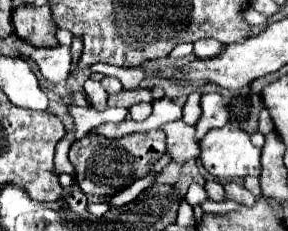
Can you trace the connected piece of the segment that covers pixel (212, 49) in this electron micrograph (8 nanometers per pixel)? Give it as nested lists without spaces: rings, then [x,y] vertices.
[[[201,39],[193,44],[193,51],[198,58],[209,59],[217,56],[223,49],[224,44],[212,39]]]

